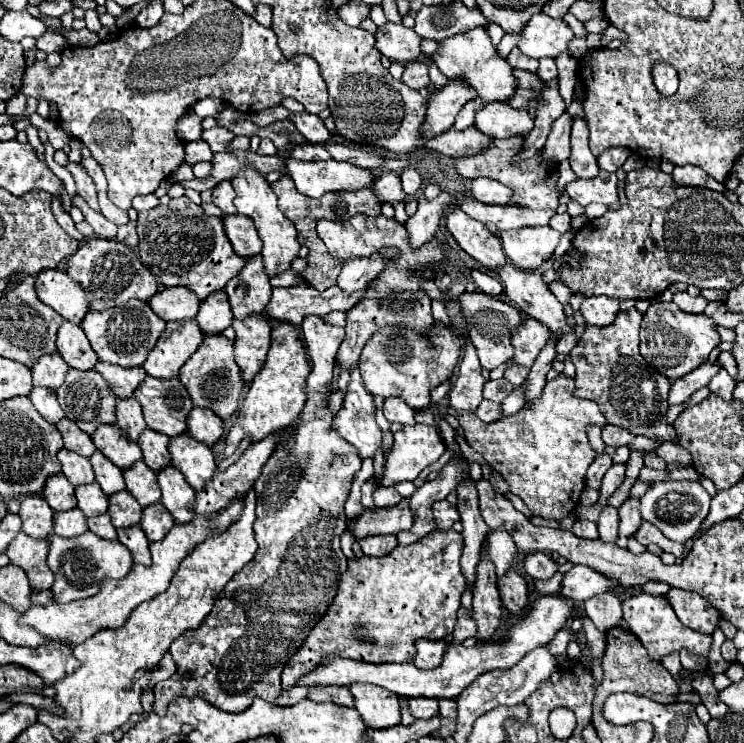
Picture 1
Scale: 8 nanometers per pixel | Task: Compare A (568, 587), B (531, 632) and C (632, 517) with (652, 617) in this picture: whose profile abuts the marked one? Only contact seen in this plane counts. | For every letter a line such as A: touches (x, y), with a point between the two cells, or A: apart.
A: apart
B: apart
C: apart

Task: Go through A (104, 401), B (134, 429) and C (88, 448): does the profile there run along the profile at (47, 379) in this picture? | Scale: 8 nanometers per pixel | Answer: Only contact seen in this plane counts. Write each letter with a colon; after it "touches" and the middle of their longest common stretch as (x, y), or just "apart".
A: touches (64, 380)
B: apart
C: apart

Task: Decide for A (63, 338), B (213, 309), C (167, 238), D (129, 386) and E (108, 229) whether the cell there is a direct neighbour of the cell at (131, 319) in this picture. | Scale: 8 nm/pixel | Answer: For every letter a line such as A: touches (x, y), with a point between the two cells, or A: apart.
A: touches (89, 342)
B: apart
C: apart
D: touches (119, 364)
E: apart

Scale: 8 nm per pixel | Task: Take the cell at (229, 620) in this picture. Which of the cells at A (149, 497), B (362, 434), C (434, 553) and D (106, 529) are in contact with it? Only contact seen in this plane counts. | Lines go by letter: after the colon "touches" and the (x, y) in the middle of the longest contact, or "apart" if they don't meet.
A: apart
B: touches (344, 439)
C: touches (314, 627)
D: apart

